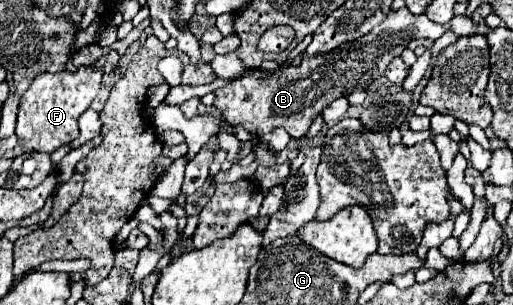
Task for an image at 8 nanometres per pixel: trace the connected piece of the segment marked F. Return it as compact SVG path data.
M80 67L76 73L60 71L60 73L40 73L32 79L28 91L20 99L18 107L18 153L44 151L52 153L62 145L68 145L78 135L78 117L90 107L96 97L102 81L102 71L92 67Z

